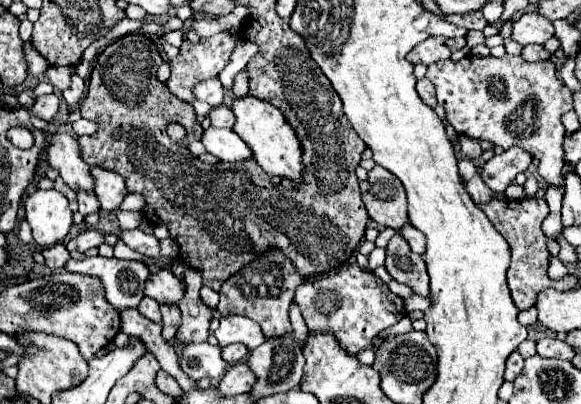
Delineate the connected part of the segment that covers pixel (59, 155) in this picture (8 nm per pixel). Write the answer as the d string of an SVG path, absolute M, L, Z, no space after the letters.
M57 132L47 148L49 164L59 170L61 178L75 190L93 194L93 178L89 166L81 158L77 140L67 132Z

